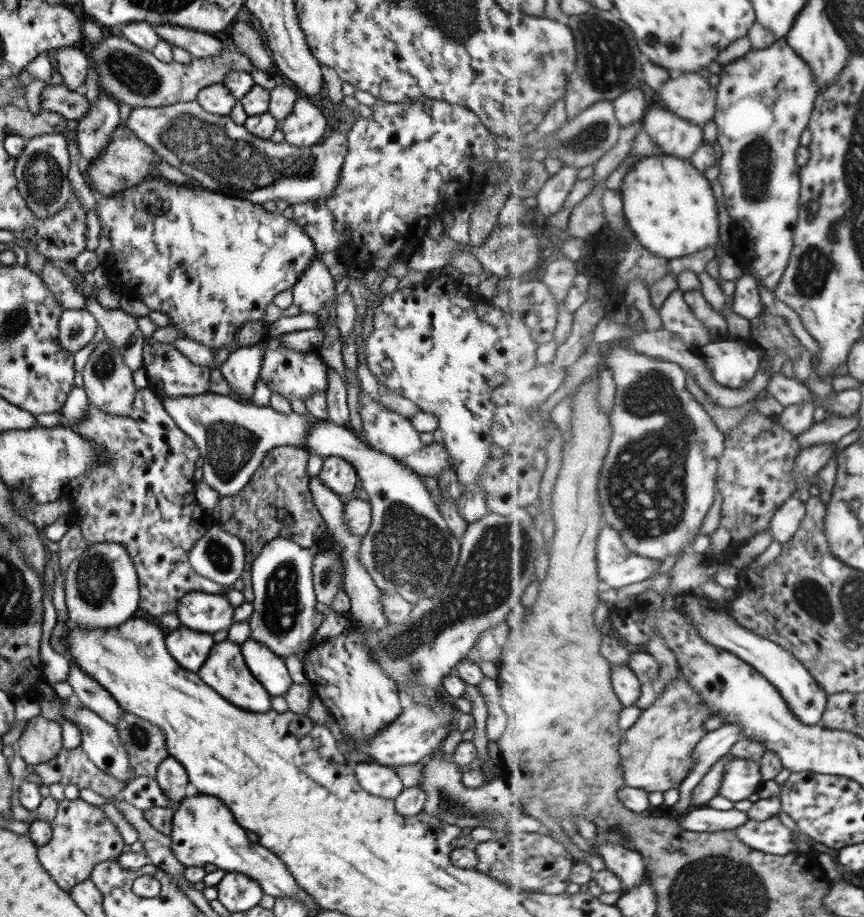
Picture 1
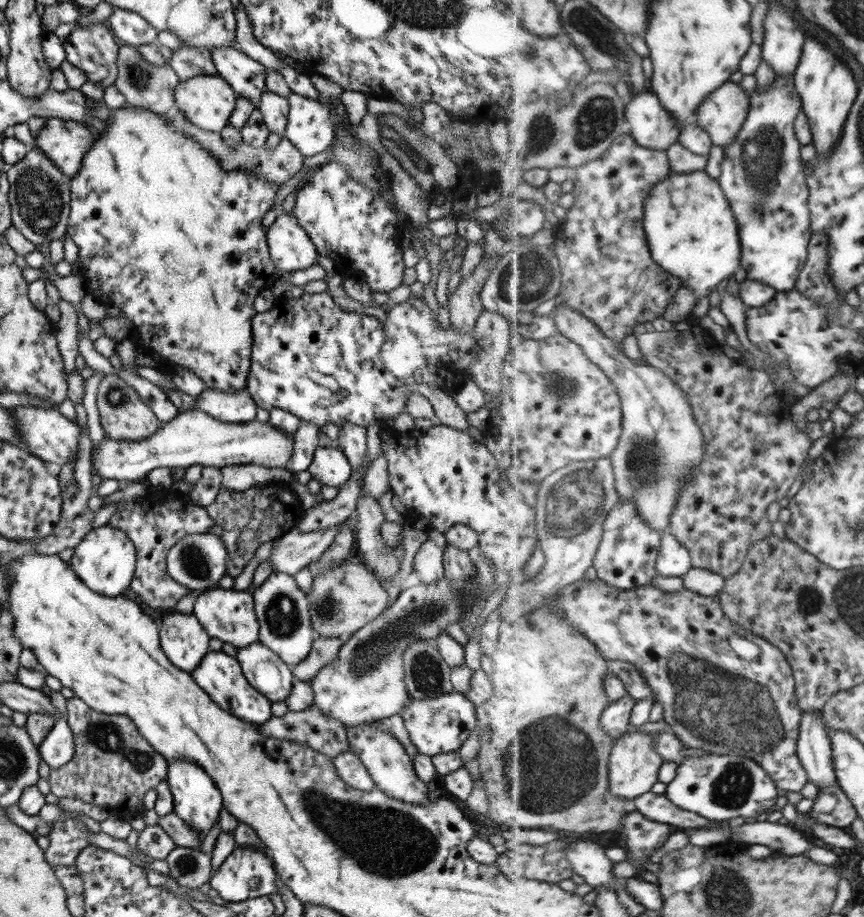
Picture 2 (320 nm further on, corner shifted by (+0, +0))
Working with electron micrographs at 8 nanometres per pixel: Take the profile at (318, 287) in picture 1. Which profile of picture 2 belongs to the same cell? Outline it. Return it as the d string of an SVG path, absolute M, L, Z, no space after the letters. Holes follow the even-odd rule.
M273 207L275 219L265 231L267 253L271 259L274 274L277 278L285 278L295 270L303 270L311 264L317 264L318 251L307 233L298 225L293 213Z

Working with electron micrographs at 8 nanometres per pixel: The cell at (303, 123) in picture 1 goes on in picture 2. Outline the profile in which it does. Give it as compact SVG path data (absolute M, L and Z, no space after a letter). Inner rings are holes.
M291 93L287 98L288 112L284 137L306 159L331 146L334 120L326 105L318 100Z

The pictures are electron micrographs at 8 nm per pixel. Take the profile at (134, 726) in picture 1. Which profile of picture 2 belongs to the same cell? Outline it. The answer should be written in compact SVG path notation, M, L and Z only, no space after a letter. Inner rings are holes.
M75 696L66 701L65 713L74 753L69 762L50 769L51 794L57 798L79 798L87 804L101 806L109 815L125 821L140 816L145 810L141 802L143 794L164 780L167 761L137 733L130 718L97 712Z

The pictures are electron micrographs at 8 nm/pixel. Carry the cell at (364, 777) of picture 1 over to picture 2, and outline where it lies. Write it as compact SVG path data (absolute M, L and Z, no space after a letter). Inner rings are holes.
M348 750L331 759L337 776L339 776L347 786L363 792L375 788L374 782L367 774L367 769L362 765L362 762L357 758L356 754Z

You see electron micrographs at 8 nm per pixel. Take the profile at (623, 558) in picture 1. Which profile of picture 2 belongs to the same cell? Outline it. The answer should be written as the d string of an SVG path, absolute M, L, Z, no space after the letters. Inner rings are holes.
M669 532L665 533L658 554L658 574L682 578L691 570L691 567L691 551Z

